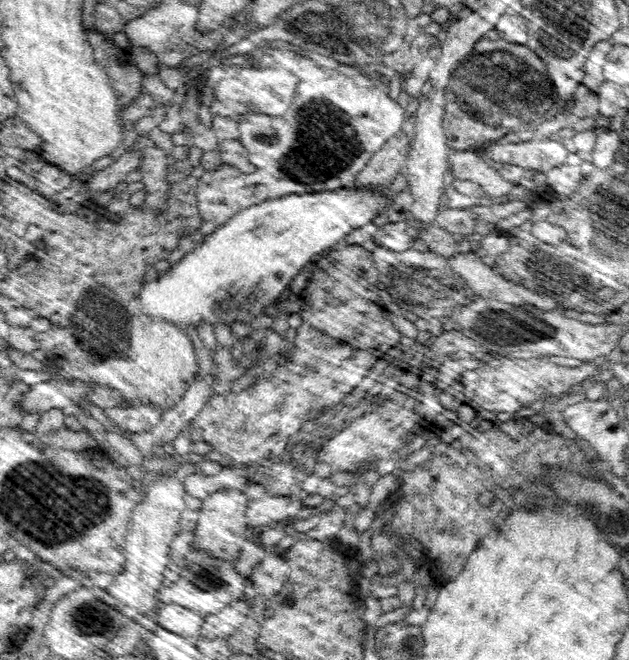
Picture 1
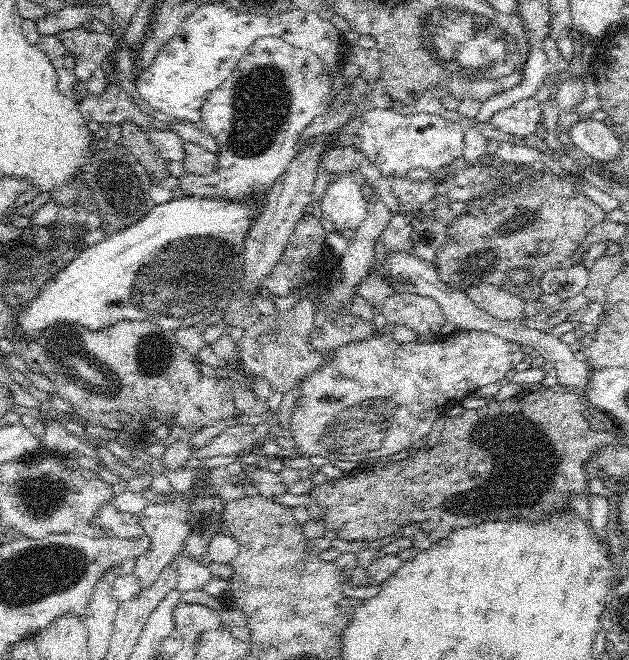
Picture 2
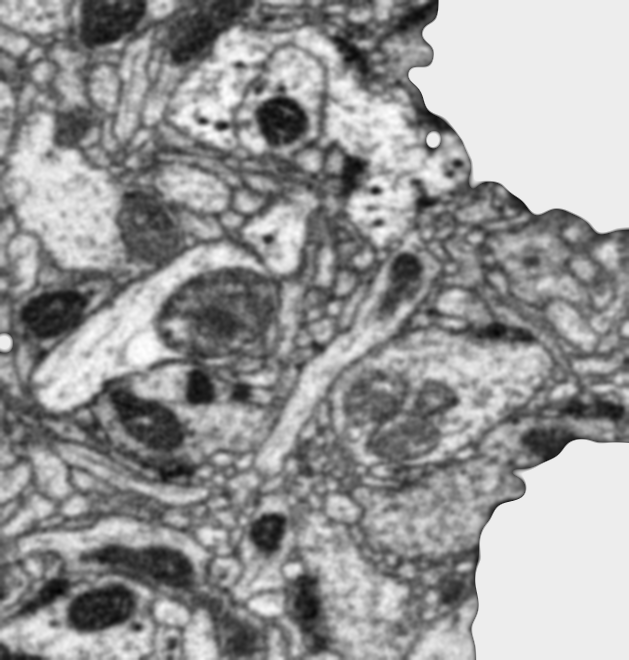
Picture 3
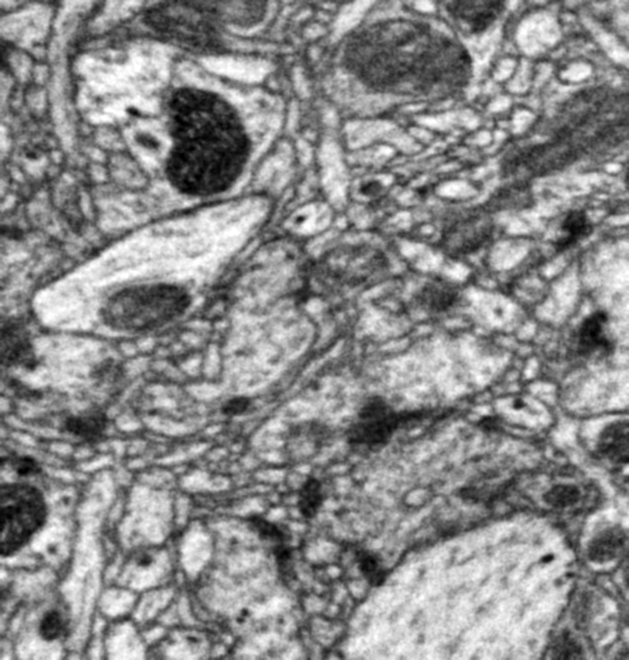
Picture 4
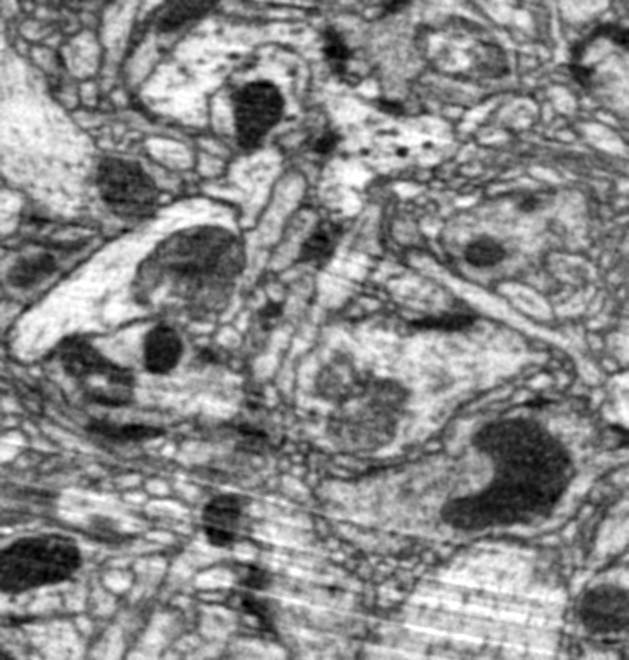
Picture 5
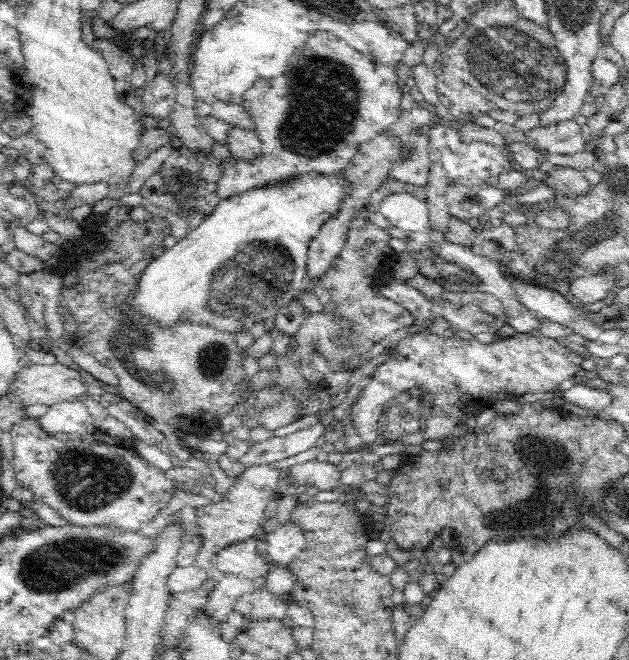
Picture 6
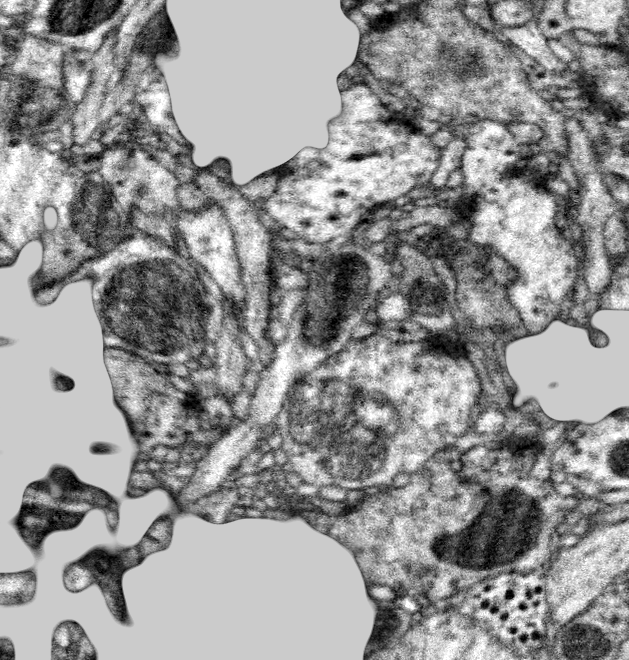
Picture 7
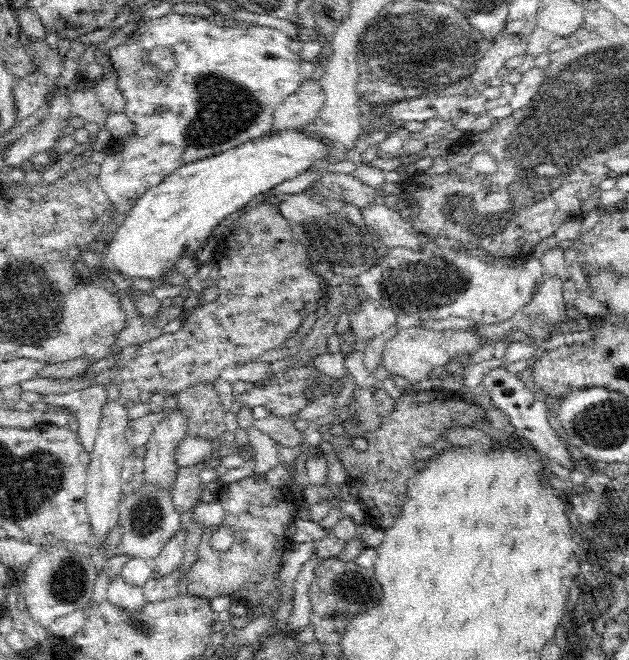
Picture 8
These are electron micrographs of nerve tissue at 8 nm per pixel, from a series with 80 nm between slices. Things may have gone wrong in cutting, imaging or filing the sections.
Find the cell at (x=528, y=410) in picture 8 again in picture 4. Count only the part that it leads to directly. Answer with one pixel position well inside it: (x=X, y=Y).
(x=525, y=410)

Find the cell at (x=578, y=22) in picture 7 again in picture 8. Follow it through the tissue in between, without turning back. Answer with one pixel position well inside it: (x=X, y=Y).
(x=557, y=14)

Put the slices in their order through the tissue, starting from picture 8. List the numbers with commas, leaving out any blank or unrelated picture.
8, 1, 4, 6, 2, 5, 3, 7

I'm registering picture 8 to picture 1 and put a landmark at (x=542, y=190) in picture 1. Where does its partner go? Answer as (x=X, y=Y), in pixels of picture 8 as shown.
(x=462, y=141)

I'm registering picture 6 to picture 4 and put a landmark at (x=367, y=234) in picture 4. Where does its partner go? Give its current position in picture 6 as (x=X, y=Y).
(x=461, y=246)

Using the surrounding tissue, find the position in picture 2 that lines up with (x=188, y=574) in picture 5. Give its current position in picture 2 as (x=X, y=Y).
(x=173, y=577)

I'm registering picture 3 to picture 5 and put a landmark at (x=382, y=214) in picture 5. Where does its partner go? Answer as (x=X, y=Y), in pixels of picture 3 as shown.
(x=426, y=231)

